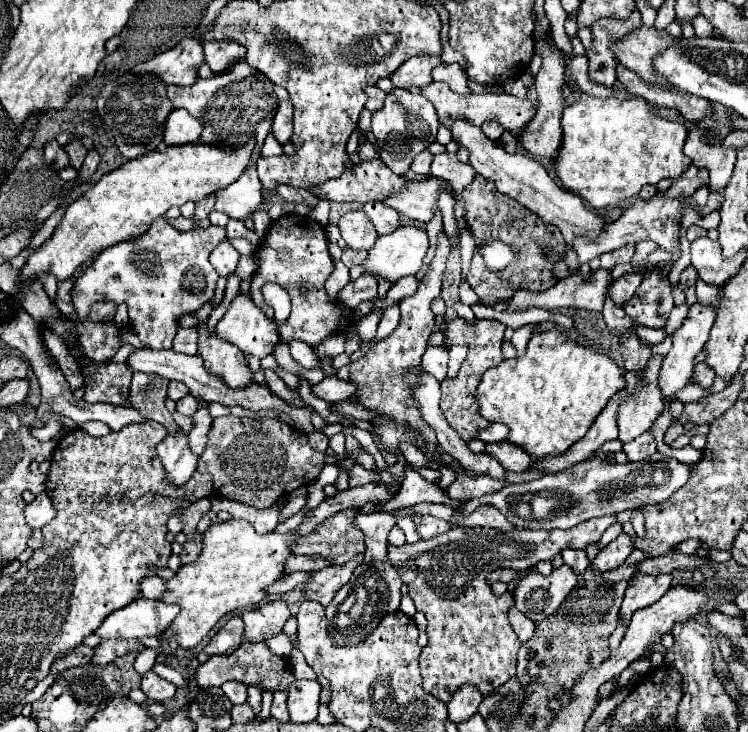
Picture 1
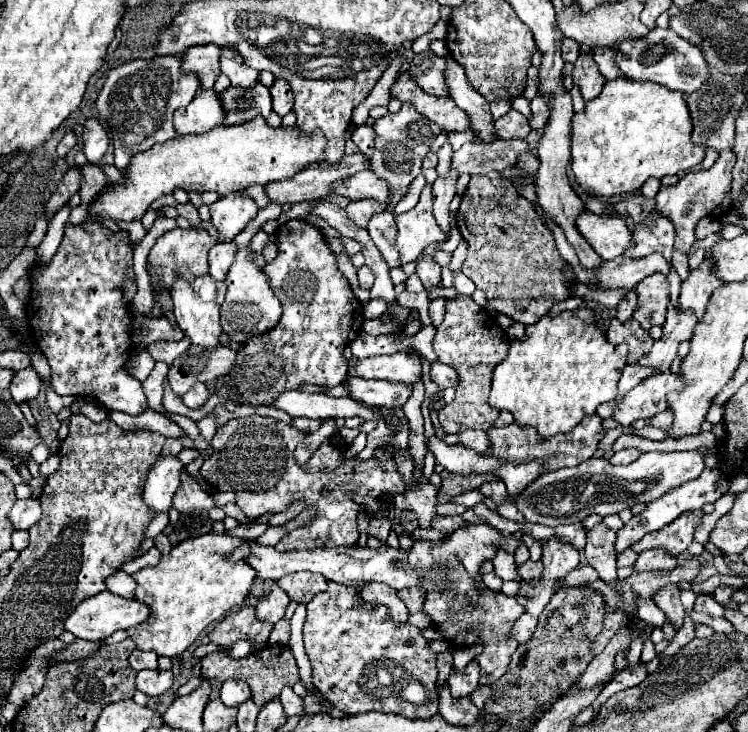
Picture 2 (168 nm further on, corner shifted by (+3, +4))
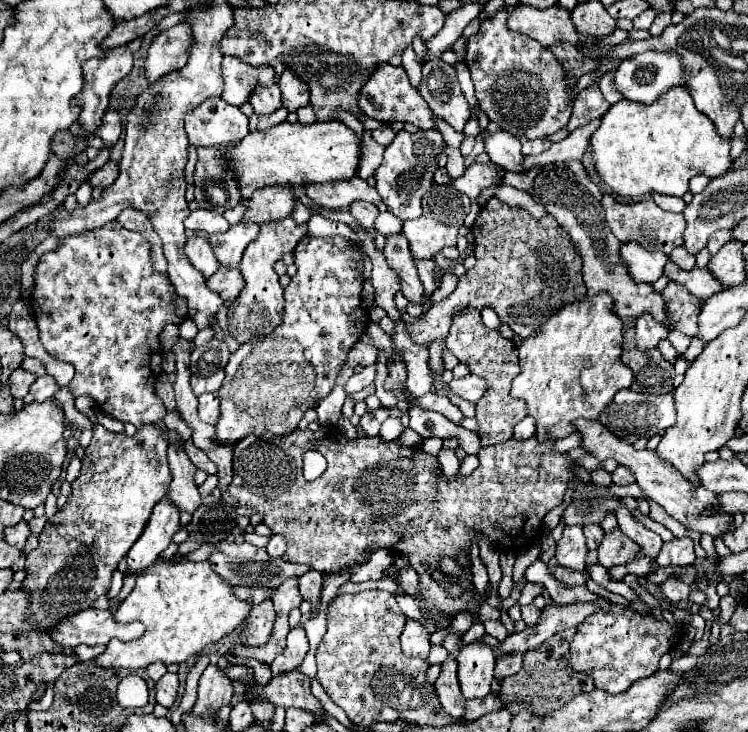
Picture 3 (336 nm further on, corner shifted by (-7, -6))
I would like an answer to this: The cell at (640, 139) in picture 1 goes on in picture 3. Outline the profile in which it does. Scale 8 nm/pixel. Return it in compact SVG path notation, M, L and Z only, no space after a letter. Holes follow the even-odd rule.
M686 86L670 88L652 104L620 100L618 104L610 106L606 116L602 118L600 128L592 134L590 146L594 152L594 166L602 182L608 184L618 196L624 198L644 196L650 192L682 196L688 190L688 182L692 176L704 174L708 178L716 178L722 176L732 166L730 140L722 138L714 122L696 110L690 90Z

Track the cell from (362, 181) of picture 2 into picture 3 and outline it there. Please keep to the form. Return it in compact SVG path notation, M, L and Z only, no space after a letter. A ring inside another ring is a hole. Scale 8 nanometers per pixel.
M354 176L352 180L346 180L346 182L306 184L304 190L312 202L316 202L328 210L346 208L350 202L356 202L356 200L368 200L372 204L382 202L376 188L372 188L370 184L366 184L366 180L362 180L358 176Z

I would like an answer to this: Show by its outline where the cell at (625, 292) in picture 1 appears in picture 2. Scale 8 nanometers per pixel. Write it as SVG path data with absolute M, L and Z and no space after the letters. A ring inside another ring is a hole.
M628 292L624 298L620 298L620 302L616 306L616 318L618 320L628 320L632 316L634 308L636 308L636 294Z

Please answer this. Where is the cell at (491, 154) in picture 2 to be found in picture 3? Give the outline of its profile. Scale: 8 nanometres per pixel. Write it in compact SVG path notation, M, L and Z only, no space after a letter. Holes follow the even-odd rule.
M592 120L582 128L576 128L574 132L570 132L570 136L562 142L552 144L546 152L536 154L536 156L526 156L524 158L524 172L528 172L534 166L546 166L546 164L554 164L554 162L566 162L566 160L580 160L588 148L590 148L590 136L594 134L594 130L600 126L600 120Z

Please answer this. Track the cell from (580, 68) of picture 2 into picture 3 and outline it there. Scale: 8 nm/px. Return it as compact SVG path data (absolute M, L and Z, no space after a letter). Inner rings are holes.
M598 84L588 86L574 100L574 108L572 108L572 118L568 122L568 130L572 132L578 126L588 124L590 120L602 118L608 112L608 108L610 108L610 104L604 100Z

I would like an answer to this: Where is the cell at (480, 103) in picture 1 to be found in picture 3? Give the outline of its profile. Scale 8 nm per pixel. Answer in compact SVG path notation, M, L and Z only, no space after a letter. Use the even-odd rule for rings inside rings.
M386 62L376 66L378 70L374 70L370 74L370 78L364 82L364 86L358 92L358 106L362 106L360 110L366 112L366 116L392 124L392 122L412 122L414 126L422 128L422 130L430 130L434 128L434 114L430 112L430 108L426 106L426 100L410 86L406 70L404 68L394 68Z

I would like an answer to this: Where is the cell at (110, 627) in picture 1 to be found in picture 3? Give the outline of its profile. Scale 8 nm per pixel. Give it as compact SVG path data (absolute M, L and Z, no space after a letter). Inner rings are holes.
M80 610L78 614L62 618L48 634L54 642L60 646L72 648L78 644L108 644L112 638L118 638L122 642L134 640L144 632L142 622L130 622L130 624L118 624L114 622L114 614L108 610Z

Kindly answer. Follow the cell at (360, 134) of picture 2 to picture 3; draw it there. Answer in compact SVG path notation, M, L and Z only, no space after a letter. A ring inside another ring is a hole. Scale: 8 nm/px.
M384 124L384 126L380 126L380 128L376 128L376 130L372 132L372 138L374 138L378 144L382 144L382 146L388 146L388 144L394 140L394 136L396 136L396 132L390 128L390 124Z

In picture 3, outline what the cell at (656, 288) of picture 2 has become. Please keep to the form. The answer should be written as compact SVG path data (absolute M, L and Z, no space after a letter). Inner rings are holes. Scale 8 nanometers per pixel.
M670 282L664 290L662 296L666 298L668 314L670 314L670 330L680 330L694 338L698 334L698 314L702 308L702 300L692 296L682 284Z

